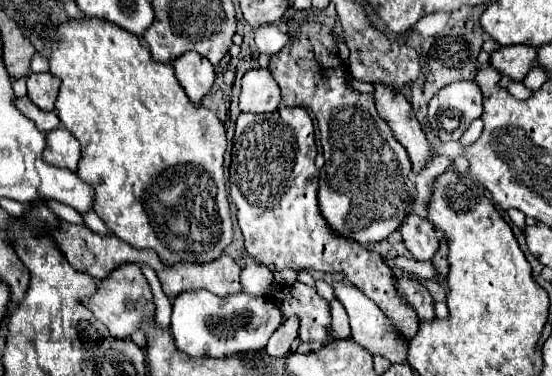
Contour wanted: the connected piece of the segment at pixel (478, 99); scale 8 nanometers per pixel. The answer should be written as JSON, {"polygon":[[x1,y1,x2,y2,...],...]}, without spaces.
{"polygon":[[455,82,429,102,429,122,441,142,459,140,469,124,483,114,483,92,475,82]]}

